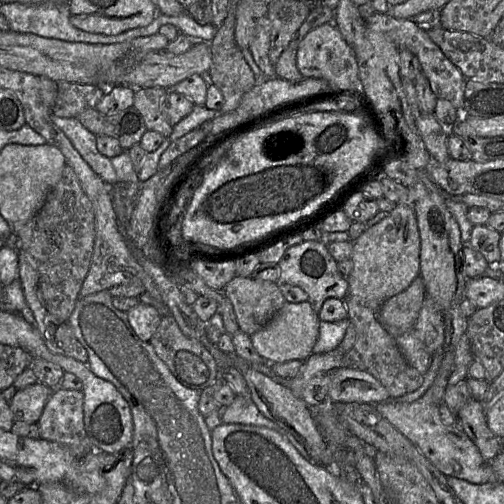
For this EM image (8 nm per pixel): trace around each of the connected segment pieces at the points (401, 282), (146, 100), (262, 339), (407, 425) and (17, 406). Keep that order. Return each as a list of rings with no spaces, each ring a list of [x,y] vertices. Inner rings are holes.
[[[397,203],[381,221],[368,227],[355,241],[351,254],[353,269],[347,277],[349,292],[360,304],[377,311],[389,298],[404,291],[419,276],[420,272],[420,235],[416,215],[411,204]]]
[[[162,87],[137,88],[133,106],[140,112],[147,130],[169,137],[173,127],[162,115],[162,102],[169,89]]]
[[[309,302],[289,303],[262,329],[250,336],[256,352],[267,361],[284,363],[287,361],[305,361],[311,354],[319,334],[319,315]]]
[[[424,395],[411,403],[384,401],[375,404],[374,407],[446,477],[456,477],[473,484],[497,482],[491,462],[483,458],[478,447],[464,430],[458,424],[444,424],[440,418],[438,406],[423,398]]]
[[[38,381],[17,390],[9,401],[13,420],[16,422],[37,423],[53,390]]]

